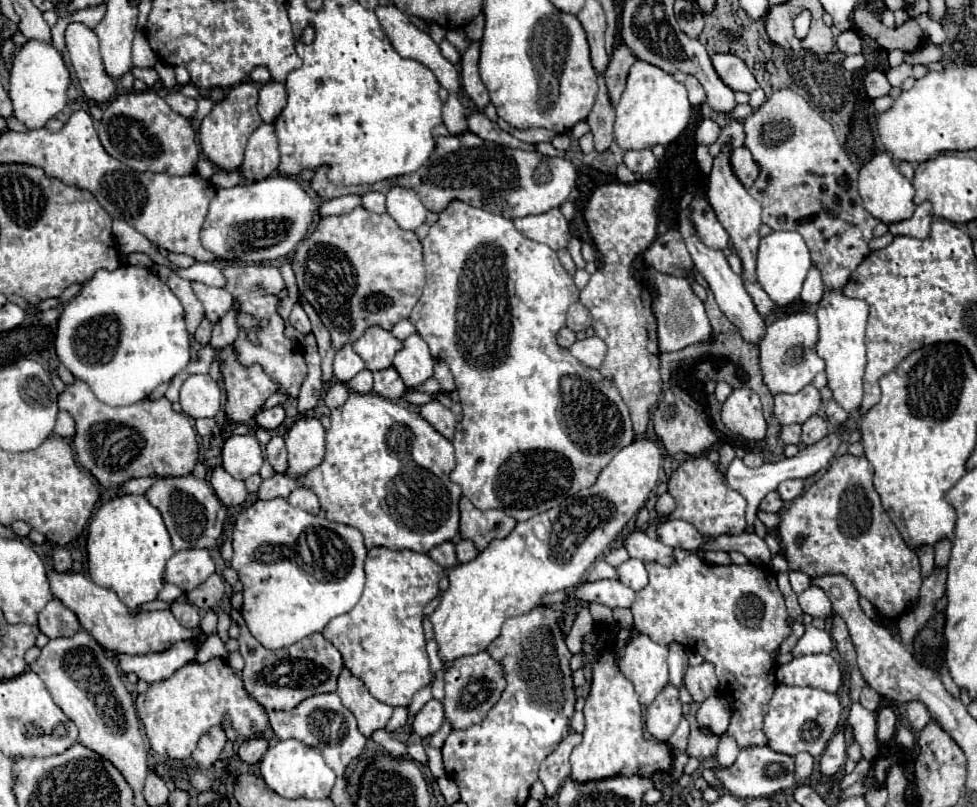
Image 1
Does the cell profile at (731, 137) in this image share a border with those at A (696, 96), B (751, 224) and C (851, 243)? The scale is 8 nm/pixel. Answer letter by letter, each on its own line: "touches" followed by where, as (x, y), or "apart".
A: apart
B: touches (722, 147)
C: touches (744, 133)

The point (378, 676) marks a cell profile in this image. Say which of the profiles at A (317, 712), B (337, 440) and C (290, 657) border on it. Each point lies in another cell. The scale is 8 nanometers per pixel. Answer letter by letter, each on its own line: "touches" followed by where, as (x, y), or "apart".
A: apart
B: touches (398, 548)
C: touches (334, 648)

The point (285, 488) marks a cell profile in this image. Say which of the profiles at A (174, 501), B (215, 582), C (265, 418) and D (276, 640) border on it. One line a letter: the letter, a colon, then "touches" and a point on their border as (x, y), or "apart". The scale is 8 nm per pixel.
A: apart
B: apart
C: apart
D: touches (271, 498)

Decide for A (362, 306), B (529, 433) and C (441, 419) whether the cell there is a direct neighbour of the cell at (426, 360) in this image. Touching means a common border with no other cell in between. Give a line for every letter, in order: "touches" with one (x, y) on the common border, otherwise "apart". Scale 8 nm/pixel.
A: apart
B: touches (426, 344)
C: apart

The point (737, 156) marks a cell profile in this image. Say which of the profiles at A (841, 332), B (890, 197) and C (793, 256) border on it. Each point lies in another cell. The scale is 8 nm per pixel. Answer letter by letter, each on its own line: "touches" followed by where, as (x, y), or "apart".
A: apart
B: apart
C: apart

